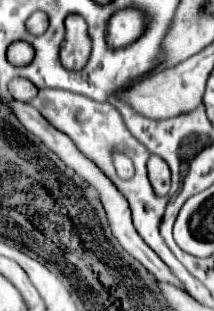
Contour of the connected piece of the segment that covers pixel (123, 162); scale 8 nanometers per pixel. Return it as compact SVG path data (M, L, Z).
M114 151L114 153L112 153L112 161L114 161L114 167L116 167L116 173L118 173L122 179L130 179L130 175L134 173L132 161L130 161L126 155L122 155L120 151Z

